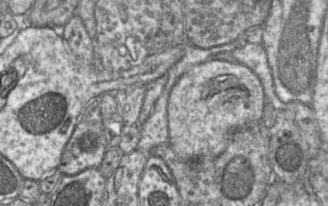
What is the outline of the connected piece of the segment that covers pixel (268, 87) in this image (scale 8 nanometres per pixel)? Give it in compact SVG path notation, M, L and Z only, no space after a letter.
M248 44L230 52L235 60L251 69L261 81L266 101L275 108L282 108L275 89L272 73L268 64L266 51L261 44Z

